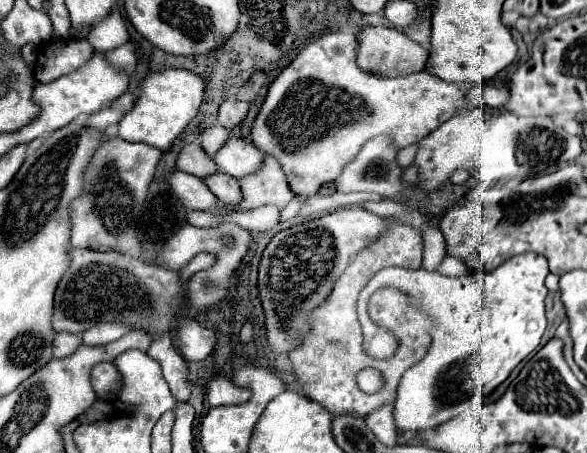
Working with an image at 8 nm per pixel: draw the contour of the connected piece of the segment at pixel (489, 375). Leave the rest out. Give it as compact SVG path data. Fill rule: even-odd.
M523 253L517 257L511 257L497 269L489 273L467 273L461 277L447 277L441 273L429 273L425 269L401 269L401 267L389 267L379 271L367 287L361 291L357 301L357 315L359 323L367 329L369 325L369 313L367 303L369 297L381 289L381 287L393 287L409 297L415 299L421 311L425 311L433 319L433 331L431 331L431 347L427 355L413 367L409 367L397 387L397 399L395 399L395 425L399 431L425 431L441 425L443 421L451 419L451 407L459 405L461 401L469 399L473 393L487 395L491 393L499 383L503 383L509 373L517 367L519 361L523 361L541 341L541 335L547 327L545 319L545 297L547 287L543 285L545 277L549 273L547 259L537 253Z

